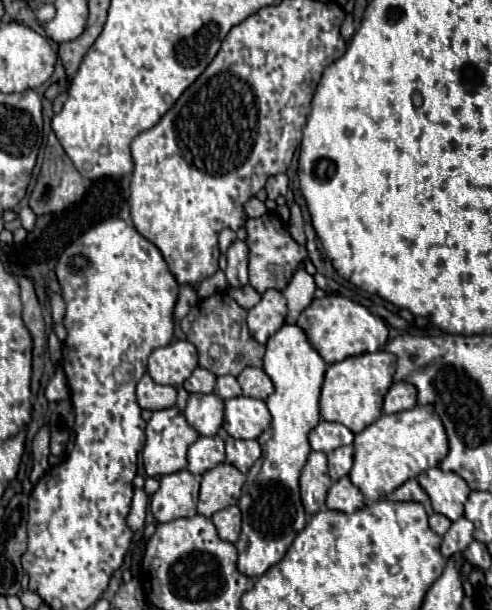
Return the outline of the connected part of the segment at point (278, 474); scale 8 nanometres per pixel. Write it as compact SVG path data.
M282 325L266 343L264 371L274 383L274 393L266 399L272 415L270 427L258 437L262 457L246 473L246 483L238 507L242 511L242 533L236 543L240 573L256 579L268 567L276 565L292 545L298 529L306 525L306 511L300 499L298 477L310 455L308 433L320 421L320 389L326 363L308 343L308 337L296 325Z

